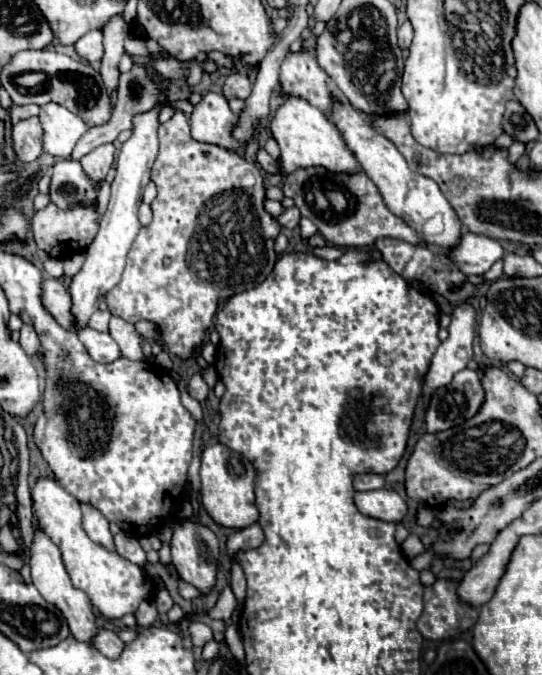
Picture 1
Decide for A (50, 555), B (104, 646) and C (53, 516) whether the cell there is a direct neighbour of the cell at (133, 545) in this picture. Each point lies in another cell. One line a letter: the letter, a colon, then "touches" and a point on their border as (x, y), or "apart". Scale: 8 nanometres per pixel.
A: apart
B: apart
C: touches (129, 560)

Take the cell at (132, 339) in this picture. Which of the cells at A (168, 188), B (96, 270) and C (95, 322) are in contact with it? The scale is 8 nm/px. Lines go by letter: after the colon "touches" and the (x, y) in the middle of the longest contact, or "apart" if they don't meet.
A: touches (123, 319)
B: apart
C: touches (108, 323)

